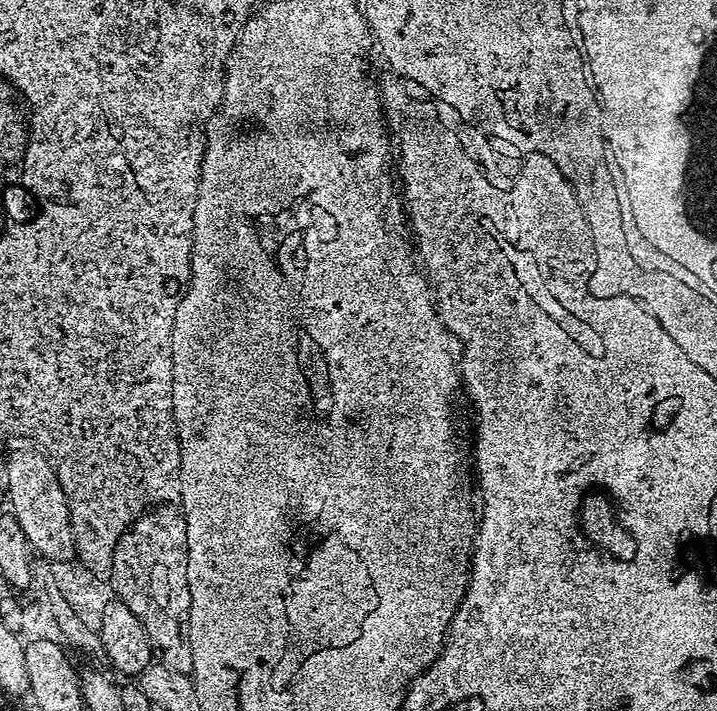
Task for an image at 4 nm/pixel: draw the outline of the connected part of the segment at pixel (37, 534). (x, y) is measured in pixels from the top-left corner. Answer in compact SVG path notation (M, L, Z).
M39 447L16 448L8 456L8 500L12 503L11 515L18 518L18 526L22 526L22 534L26 534L28 546L37 557L59 562L73 559L76 556L76 541L72 538L72 515L68 509L68 499L60 485L52 461Z

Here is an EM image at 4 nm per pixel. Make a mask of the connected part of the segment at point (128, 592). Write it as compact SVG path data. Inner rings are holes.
M157 506L138 517L126 531L128 548L116 548L112 559L112 588L115 599L133 611L146 630L151 650L160 648L152 636L168 636L168 632L186 632L190 608L188 583L188 543L183 518L168 524L168 511ZM144 540L144 548L136 548Z

